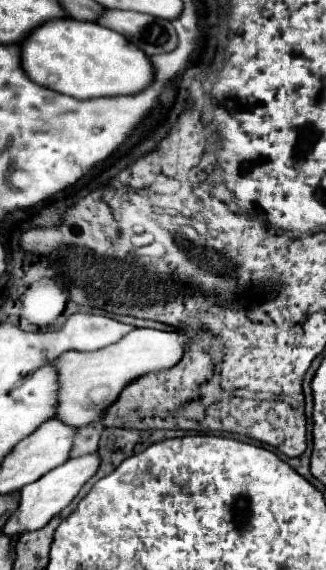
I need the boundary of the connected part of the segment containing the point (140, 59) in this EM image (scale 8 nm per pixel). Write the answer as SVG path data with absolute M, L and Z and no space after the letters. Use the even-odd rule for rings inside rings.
M64 18L36 28L22 46L22 66L36 84L76 100L132 96L144 92L154 80L150 58L122 34L94 22Z

